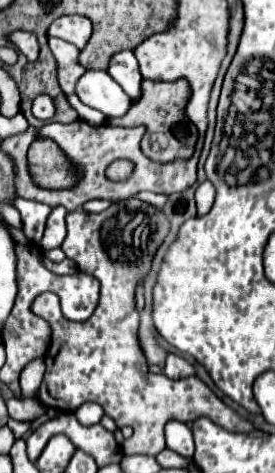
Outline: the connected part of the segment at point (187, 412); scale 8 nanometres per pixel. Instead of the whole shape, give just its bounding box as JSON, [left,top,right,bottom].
[30,199,254,455]

